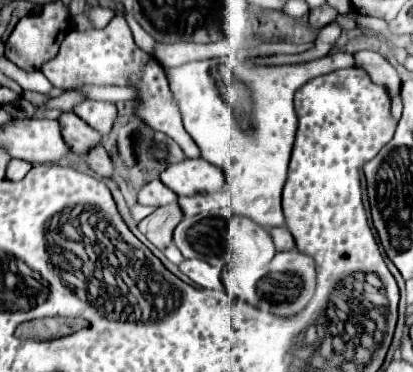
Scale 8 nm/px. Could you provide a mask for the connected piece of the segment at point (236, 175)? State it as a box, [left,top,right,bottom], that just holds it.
[169,51,353,229]

